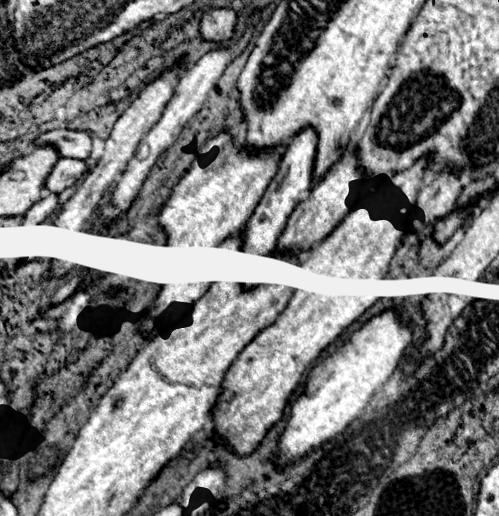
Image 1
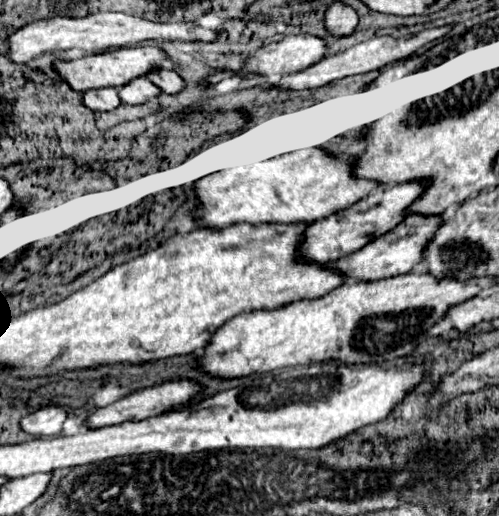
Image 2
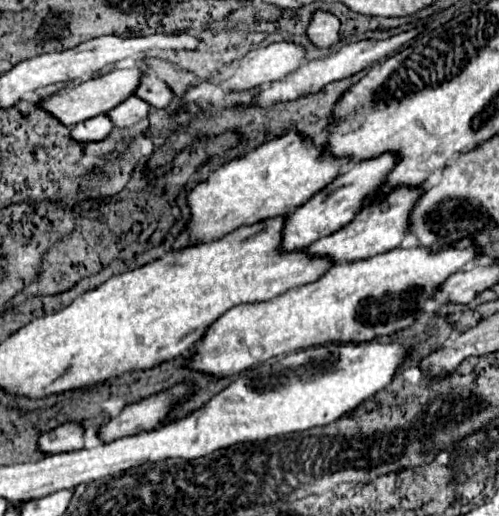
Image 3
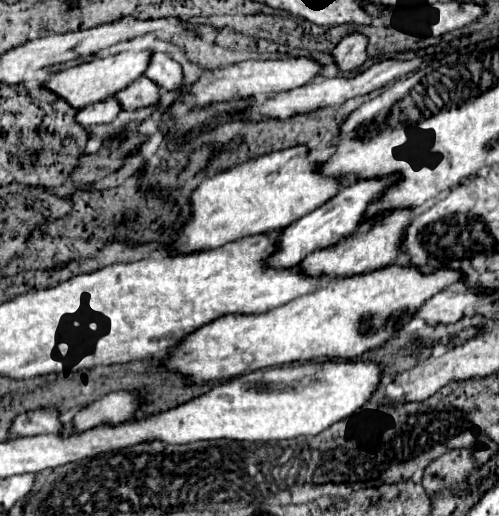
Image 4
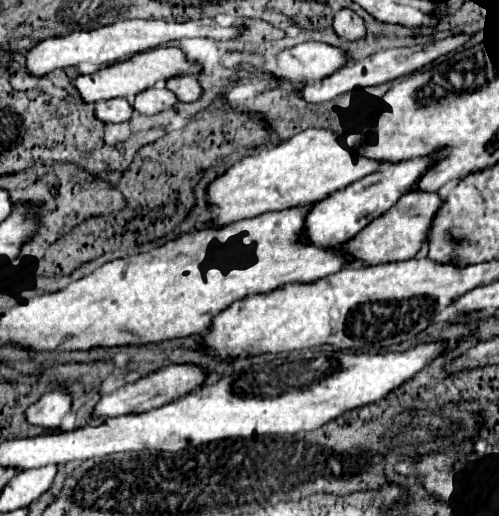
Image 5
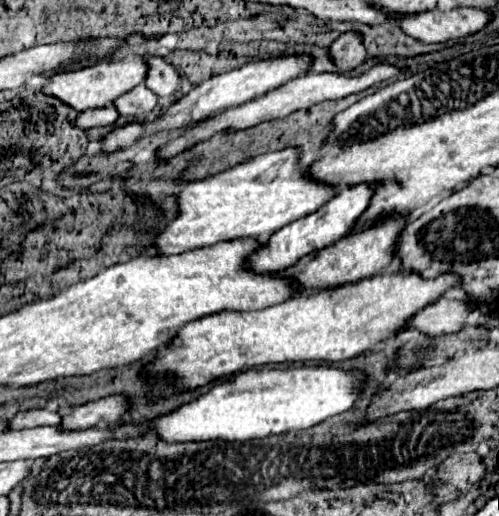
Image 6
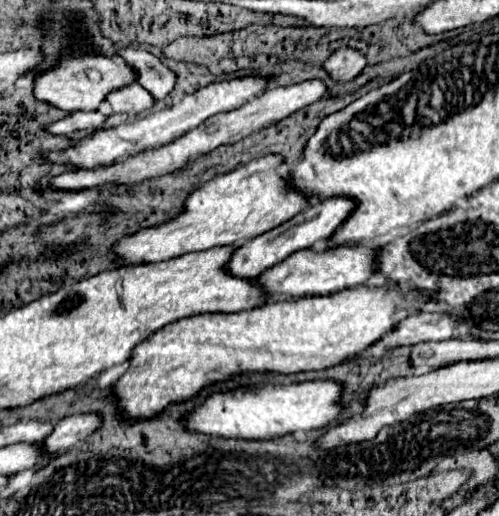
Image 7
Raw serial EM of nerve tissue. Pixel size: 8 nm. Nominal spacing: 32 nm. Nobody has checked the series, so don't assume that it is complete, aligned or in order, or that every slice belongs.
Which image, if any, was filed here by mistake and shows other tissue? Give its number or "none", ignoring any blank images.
none

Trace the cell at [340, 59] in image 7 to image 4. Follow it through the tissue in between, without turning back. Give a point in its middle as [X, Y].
[351, 54]

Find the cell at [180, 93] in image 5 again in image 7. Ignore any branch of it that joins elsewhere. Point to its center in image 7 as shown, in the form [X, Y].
[152, 74]

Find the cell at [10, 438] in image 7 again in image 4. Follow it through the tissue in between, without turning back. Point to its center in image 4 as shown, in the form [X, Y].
[39, 422]

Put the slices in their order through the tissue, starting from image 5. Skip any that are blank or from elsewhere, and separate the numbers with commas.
5, 2, 3, 4, 6, 1, 7

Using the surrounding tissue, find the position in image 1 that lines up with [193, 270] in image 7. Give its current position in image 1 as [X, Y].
[212, 316]

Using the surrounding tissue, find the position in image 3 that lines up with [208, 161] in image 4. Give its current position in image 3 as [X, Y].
[198, 164]

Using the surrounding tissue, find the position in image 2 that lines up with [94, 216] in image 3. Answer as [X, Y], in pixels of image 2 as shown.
[98, 183]

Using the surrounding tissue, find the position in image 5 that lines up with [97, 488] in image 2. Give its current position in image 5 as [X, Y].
[96, 484]

